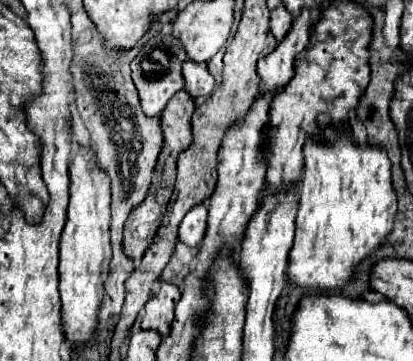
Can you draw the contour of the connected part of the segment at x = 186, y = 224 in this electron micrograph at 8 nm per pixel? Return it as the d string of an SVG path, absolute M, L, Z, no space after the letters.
M197 205L181 221L179 241L189 247L197 247L199 241L205 237L205 231L207 231L207 209L203 205Z

